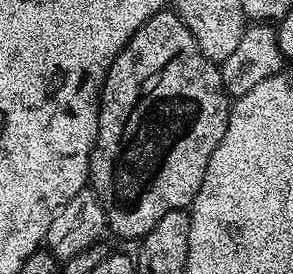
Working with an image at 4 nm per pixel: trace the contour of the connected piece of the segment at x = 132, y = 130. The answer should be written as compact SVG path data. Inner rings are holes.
M152 16L136 32L140 36L140 40L144 40L144 48L140 48L140 52L136 52L136 56L124 56L119 52L112 65L108 67L108 77L104 79L104 88L100 92L100 117L98 118L96 145L92 147L92 161L88 167L90 188L100 199L100 205L104 207L104 219L107 227L111 231L113 228L122 239L133 240L133 242L139 241L150 230L154 230L154 226L158 226L158 218L162 218L162 214L178 212L192 205L206 178L210 154L214 154L222 134L226 134L230 111L230 97L224 91L217 61L206 58L202 54L202 50L198 50L198 44L194 42L190 30L186 30L186 26L181 20L156 20Z

